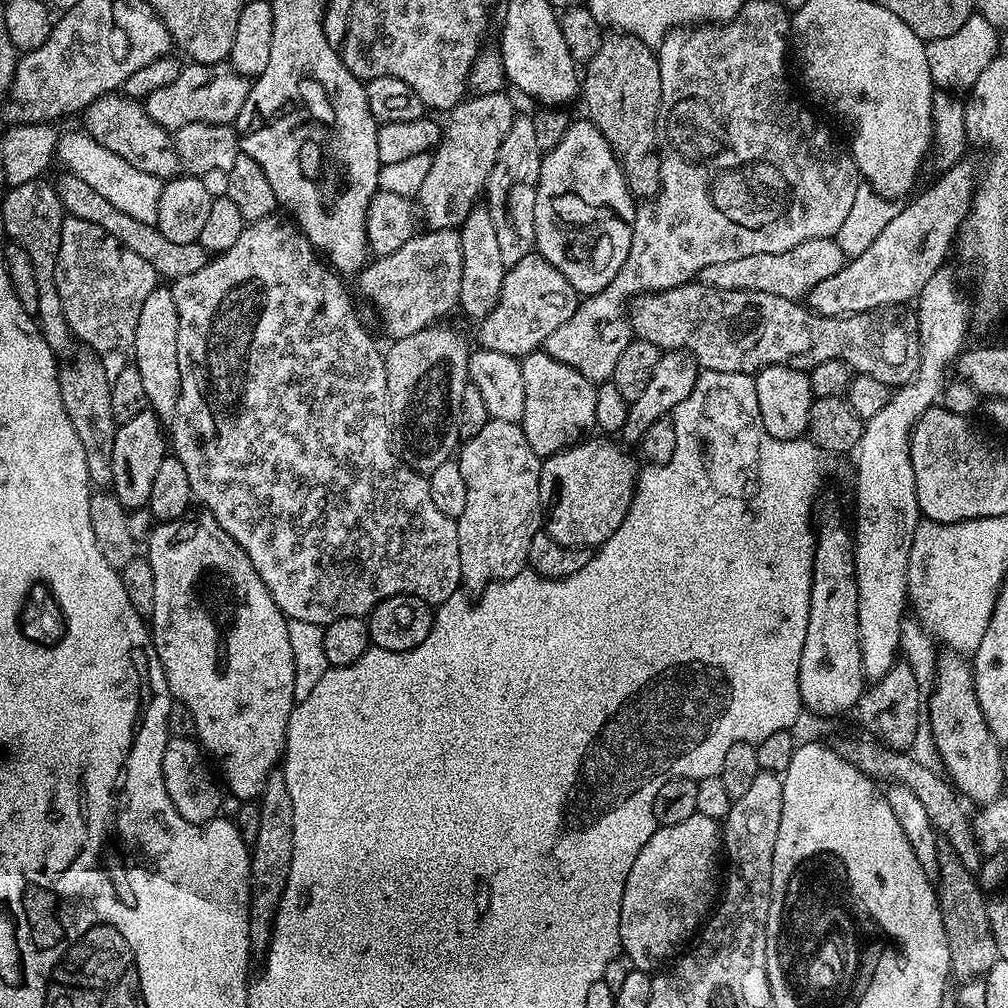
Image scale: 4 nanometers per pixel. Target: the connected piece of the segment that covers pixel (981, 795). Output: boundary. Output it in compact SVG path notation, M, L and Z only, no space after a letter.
M944 650L937 655L936 658L936 679L933 681L930 687L930 693L932 693L932 697L927 697L926 700L926 723L930 726L930 730L932 731L932 736L934 740L934 746L937 747L937 752L940 755L940 763L942 765L943 771L946 773L947 779L951 781L951 783L955 786L956 790L960 793L961 797L965 801L971 802L973 800L976 803L976 806L983 806L986 804L990 804L997 800L997 798L1002 795L1005 791L1004 788L1004 760L1000 757L1000 748L1001 745L994 738L994 734L992 731L988 729L988 724L984 720L984 715L982 714L982 706L978 706L978 694L976 693L976 677L974 675L974 668L971 663L968 664L963 655L958 652L953 652L951 650Z

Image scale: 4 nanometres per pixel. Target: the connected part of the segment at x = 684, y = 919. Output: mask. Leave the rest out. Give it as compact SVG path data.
M700 815L686 818L686 822L657 827L650 842L642 846L638 858L634 858L634 866L630 866L630 874L626 878L626 886L620 903L620 947L627 963L633 969L646 973L659 969L663 965L660 963L679 944L687 945L697 935L698 929L713 911L714 901L718 896L716 863L719 860L721 863L721 825L715 820Z

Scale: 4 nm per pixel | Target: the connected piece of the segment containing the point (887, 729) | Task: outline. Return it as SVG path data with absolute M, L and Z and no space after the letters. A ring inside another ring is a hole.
M897 662L893 668L886 670L886 674L882 674L880 680L871 681L865 687L854 712L855 715L860 715L865 728L877 736L875 739L884 748L904 750L914 742L915 734L922 723L922 696L920 700L920 694L922 694L922 687L914 678L914 673L908 663Z

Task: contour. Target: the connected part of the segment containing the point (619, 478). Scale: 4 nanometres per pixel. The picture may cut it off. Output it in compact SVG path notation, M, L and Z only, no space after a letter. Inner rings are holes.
M585 438L571 448L543 457L540 466L540 503L546 531L550 538L554 538L554 542L562 546L595 549L599 545L607 544L610 534L614 534L614 530L622 526L626 514L632 510L632 496L638 487L637 457L624 452L628 450L621 443L615 444L612 441L615 439L592 439Z

